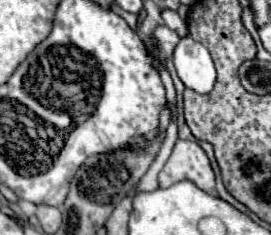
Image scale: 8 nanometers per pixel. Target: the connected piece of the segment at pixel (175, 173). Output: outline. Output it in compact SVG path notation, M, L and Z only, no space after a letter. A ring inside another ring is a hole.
M177 140L167 164L159 172L159 188L173 186L181 180L191 180L205 192L215 188L215 172L211 162L205 150L193 140Z

